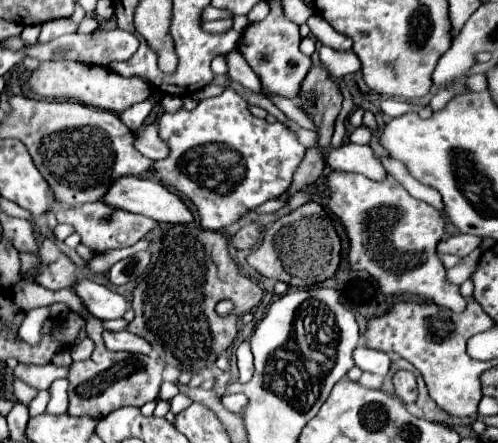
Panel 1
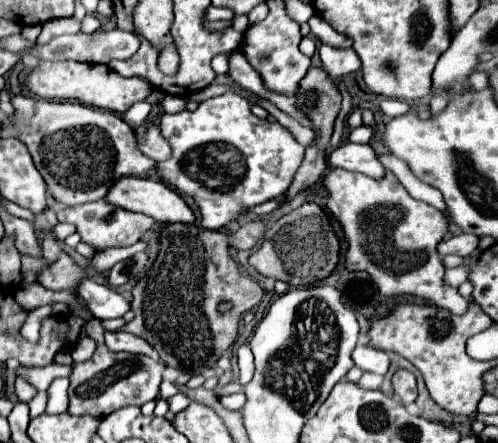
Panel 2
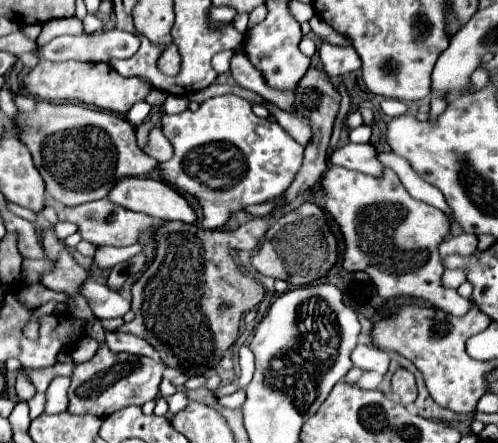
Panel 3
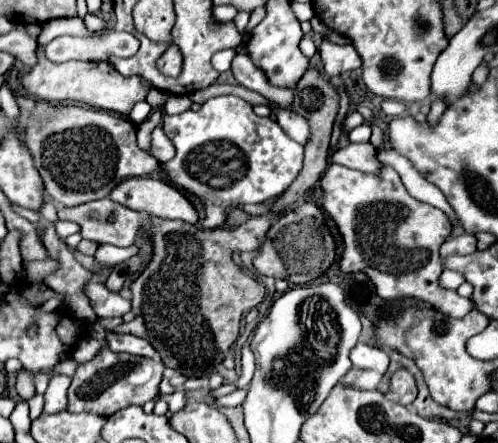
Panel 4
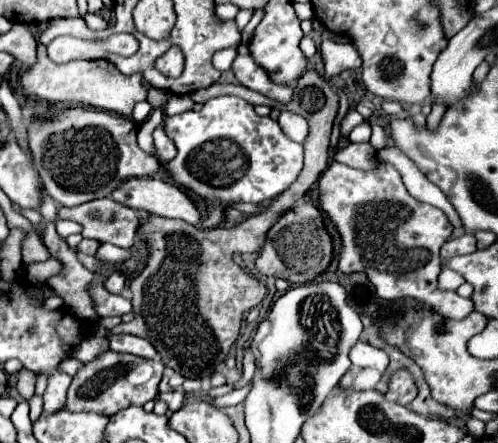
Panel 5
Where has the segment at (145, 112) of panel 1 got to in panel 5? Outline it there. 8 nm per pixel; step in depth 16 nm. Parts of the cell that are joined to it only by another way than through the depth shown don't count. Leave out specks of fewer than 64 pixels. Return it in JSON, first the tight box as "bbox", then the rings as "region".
{"bbox":[132,101,152,124],"region":[[[147,101],[137,103],[132,112],[132,118],[137,124],[145,121],[152,111],[152,106]]]}

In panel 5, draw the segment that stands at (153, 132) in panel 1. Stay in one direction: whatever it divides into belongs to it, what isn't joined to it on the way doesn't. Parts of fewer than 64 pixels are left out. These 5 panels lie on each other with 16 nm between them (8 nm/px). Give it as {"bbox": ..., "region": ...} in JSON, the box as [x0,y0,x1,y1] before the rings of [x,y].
{"bbox":[152,126,176,160],"region":[[[158,126],[158,128],[154,130],[152,138],[154,138],[154,152],[156,152],[156,156],[158,156],[160,160],[172,160],[172,158],[176,156],[176,146],[174,146],[172,140],[164,134],[162,126]]]}

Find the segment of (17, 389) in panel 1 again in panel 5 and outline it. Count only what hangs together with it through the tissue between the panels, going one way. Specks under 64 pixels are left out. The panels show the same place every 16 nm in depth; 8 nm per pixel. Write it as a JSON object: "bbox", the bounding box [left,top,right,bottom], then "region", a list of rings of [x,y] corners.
{"bbox":[18,370,34,400],"region":[[[20,370],[18,372],[18,394],[24,398],[24,400],[30,400],[34,396],[34,374],[28,372],[28,370]]]}

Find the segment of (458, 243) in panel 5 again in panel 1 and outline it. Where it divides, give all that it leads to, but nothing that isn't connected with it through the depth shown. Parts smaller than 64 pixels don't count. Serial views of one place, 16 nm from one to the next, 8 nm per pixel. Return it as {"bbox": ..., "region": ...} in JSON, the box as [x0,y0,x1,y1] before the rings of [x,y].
{"bbox":[438,234,482,256],"region":[[[458,234],[452,236],[444,242],[438,244],[438,252],[442,254],[456,254],[456,256],[468,256],[472,250],[476,250],[480,246],[482,238],[480,236],[472,236],[472,234]]]}

